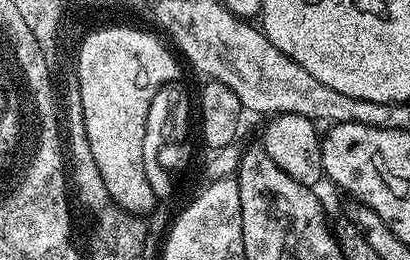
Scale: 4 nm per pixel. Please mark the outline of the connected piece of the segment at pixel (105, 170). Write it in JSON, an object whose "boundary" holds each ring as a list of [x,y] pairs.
{"boundary":[[[103,27],[100,31],[91,31],[84,37],[83,44],[79,47],[79,76],[77,76],[77,82],[81,93],[83,120],[85,121],[85,129],[89,137],[89,149],[93,149],[93,157],[97,160],[97,169],[101,169],[101,177],[105,180],[105,189],[109,189],[109,197],[113,197],[113,201],[117,201],[117,205],[121,205],[121,209],[130,211],[131,214],[140,217],[146,216],[146,211],[153,210],[155,200],[157,200],[157,194],[151,187],[151,182],[147,178],[146,167],[143,164],[142,145],[145,138],[146,117],[149,115],[150,102],[153,101],[154,94],[163,86],[170,84],[176,78],[174,75],[174,57],[149,32],[138,31],[135,27]]]}

